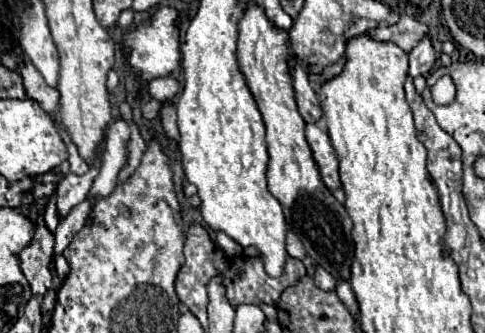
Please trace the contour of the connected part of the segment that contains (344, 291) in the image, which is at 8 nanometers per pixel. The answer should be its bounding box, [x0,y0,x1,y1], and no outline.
[335,279,357,317]

